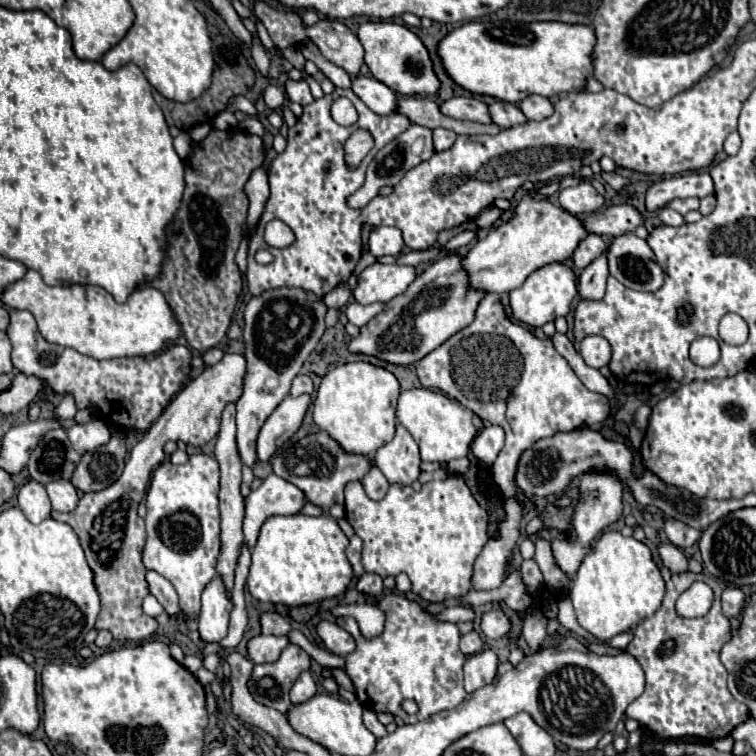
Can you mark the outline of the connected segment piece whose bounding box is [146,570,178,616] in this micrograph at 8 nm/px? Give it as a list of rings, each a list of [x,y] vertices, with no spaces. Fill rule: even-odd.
[[[152,570],[146,572],[146,582],[148,582],[150,592],[152,592],[152,594],[158,598],[158,602],[164,606],[166,614],[176,616],[176,614],[178,614],[178,596],[176,596],[174,586],[172,586],[164,576],[160,576],[158,572],[152,572]]]

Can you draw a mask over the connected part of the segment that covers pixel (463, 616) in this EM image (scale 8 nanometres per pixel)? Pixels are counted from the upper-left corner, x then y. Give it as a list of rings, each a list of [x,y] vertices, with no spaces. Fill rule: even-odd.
[[[450,606],[436,614],[436,618],[440,622],[470,622],[474,618],[474,612],[468,606]]]

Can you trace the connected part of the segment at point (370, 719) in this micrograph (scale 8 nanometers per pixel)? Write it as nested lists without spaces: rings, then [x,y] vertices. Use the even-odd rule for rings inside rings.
[[[364,710],[364,726],[366,726],[366,728],[368,728],[376,738],[382,738],[382,736],[388,734],[386,726],[378,720],[376,712],[372,712],[372,710]]]

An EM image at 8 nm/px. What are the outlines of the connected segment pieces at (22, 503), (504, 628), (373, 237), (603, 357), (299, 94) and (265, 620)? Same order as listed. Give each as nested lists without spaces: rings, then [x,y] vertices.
[[[28,480],[18,490],[18,506],[32,524],[40,524],[52,512],[46,488],[44,488],[44,484],[40,484],[36,480]]]
[[[490,610],[490,612],[484,612],[480,616],[480,630],[488,636],[488,638],[502,638],[506,636],[506,632],[510,630],[510,622],[508,618],[504,616],[502,610]]]
[[[376,226],[370,232],[370,252],[374,256],[398,256],[404,248],[402,232],[392,226]]]
[[[586,336],[580,344],[578,344],[578,352],[584,358],[584,362],[592,368],[602,368],[608,366],[610,358],[612,358],[612,348],[608,344],[606,338],[602,336]]]
[[[288,80],[288,82],[286,82],[286,94],[288,94],[288,98],[290,98],[292,102],[298,102],[298,104],[302,104],[302,106],[306,106],[306,104],[310,104],[310,102],[314,100],[312,94],[310,94],[308,84],[306,84],[304,80],[298,80],[298,82]]]
[[[264,612],[260,616],[260,624],[262,624],[262,634],[272,634],[272,636],[284,636],[292,630],[290,622],[286,622],[276,612]]]

